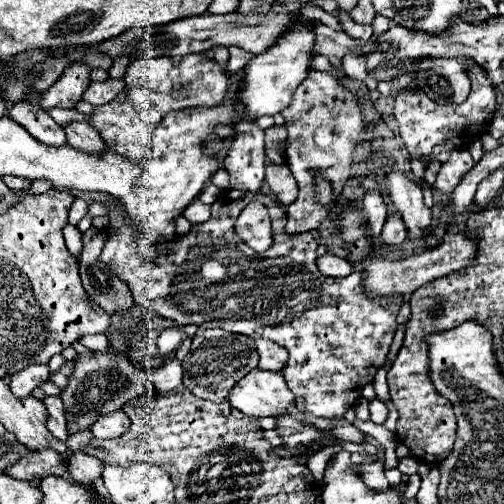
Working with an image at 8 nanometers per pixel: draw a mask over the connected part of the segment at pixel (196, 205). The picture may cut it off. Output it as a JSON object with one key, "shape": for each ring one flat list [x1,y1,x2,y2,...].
{"shape":[[192,201,192,205,188,205,188,209,184,209,184,217,190,223,202,223,210,219,210,205,204,205,202,201]]}

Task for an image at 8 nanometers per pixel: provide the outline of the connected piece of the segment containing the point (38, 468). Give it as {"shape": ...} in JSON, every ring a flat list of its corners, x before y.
{"shape":[[40,449,38,453,32,453,30,457,20,459,16,465,6,469,6,473,26,481,34,481,38,477,48,477,48,475,60,475,64,479,70,479,68,459,64,459,54,449]]}

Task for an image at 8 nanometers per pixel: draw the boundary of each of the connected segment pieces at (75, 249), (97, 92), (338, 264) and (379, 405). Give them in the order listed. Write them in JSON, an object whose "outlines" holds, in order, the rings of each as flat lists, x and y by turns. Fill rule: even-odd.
{"outlines":[[[66,225,64,227,64,239,66,239,66,247,68,247,68,251,76,257,76,259,80,259,80,253,82,253,82,235,80,235,80,231,74,227,74,225]],[[106,79,106,81,92,81,88,85,88,89,84,91,82,99,92,103,92,105,104,105,108,101,112,101,120,91,124,89,124,81,122,79]],[[330,253,318,257,316,265,318,265,320,273,324,273,326,277,346,277,346,275,350,275,354,271,348,259,340,259,340,257,330,255]],[[378,398,369,403,370,419,376,424,383,424,388,417,386,405]]]}

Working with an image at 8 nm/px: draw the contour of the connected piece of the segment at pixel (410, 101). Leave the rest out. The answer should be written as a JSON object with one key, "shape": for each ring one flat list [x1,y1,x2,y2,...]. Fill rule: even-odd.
{"shape":[[470,61,470,65,468,65,468,77,472,81,472,89,470,89,468,99,460,105,432,103,422,89,403,90,398,93,396,103,394,103,394,117,400,125,400,137,404,139,404,145,408,149,410,157,412,155,430,157,434,145,442,145,446,141,450,141,454,147,466,147,472,139,478,137,478,133,488,131,488,125,498,111,496,87,488,79,486,71,480,65,474,65,474,61]]}

